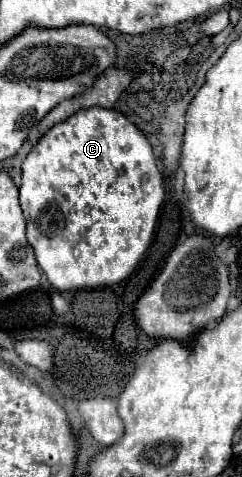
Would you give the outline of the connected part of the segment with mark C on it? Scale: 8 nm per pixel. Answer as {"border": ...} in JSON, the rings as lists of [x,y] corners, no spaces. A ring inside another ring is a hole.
{"border":[[[91,107],[53,125],[31,149],[23,161],[19,199],[27,219],[27,239],[49,283],[57,291],[93,289],[115,285],[135,271],[151,245],[165,185],[147,137],[125,115]]]}

